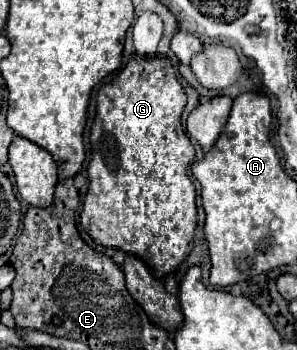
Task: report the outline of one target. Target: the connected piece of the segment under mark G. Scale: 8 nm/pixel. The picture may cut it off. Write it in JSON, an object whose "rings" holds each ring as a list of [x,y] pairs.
{"rings":[[[136,54],[110,84],[100,88],[96,100],[98,114],[90,132],[90,186],[84,198],[80,224],[96,244],[134,254],[156,274],[156,278],[162,278],[174,272],[188,258],[194,246],[194,228],[198,220],[196,188],[188,178],[188,166],[194,162],[194,148],[180,122],[186,106],[184,88],[168,58],[146,58]]]}

